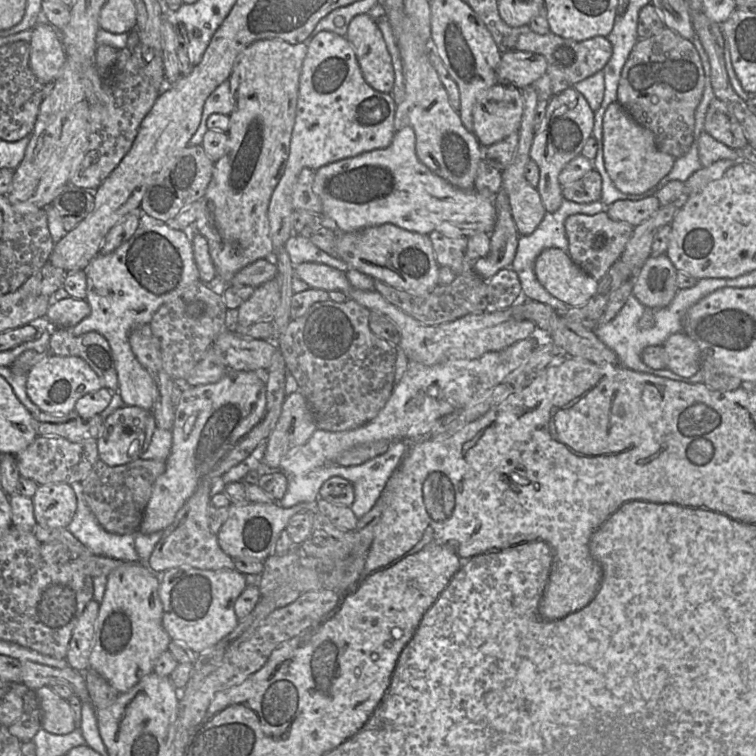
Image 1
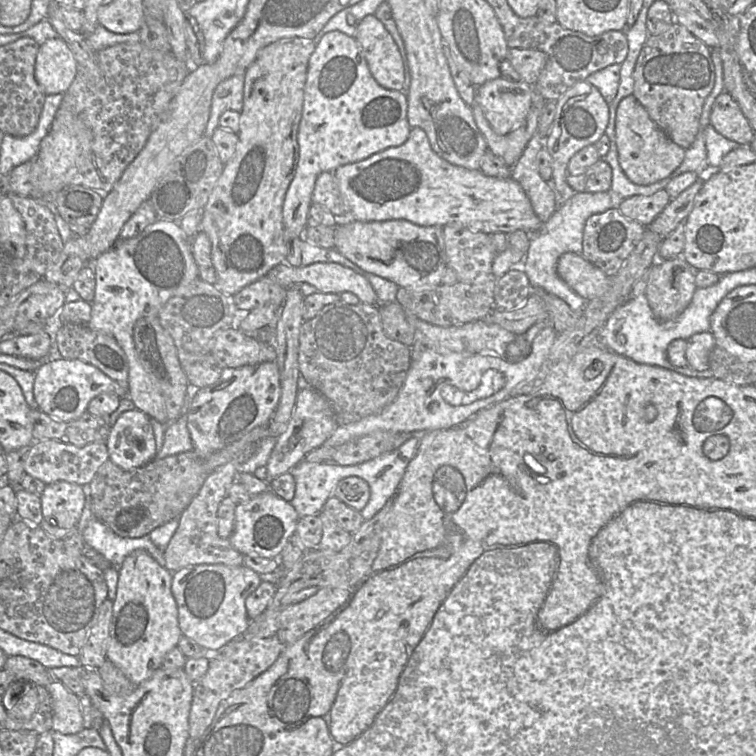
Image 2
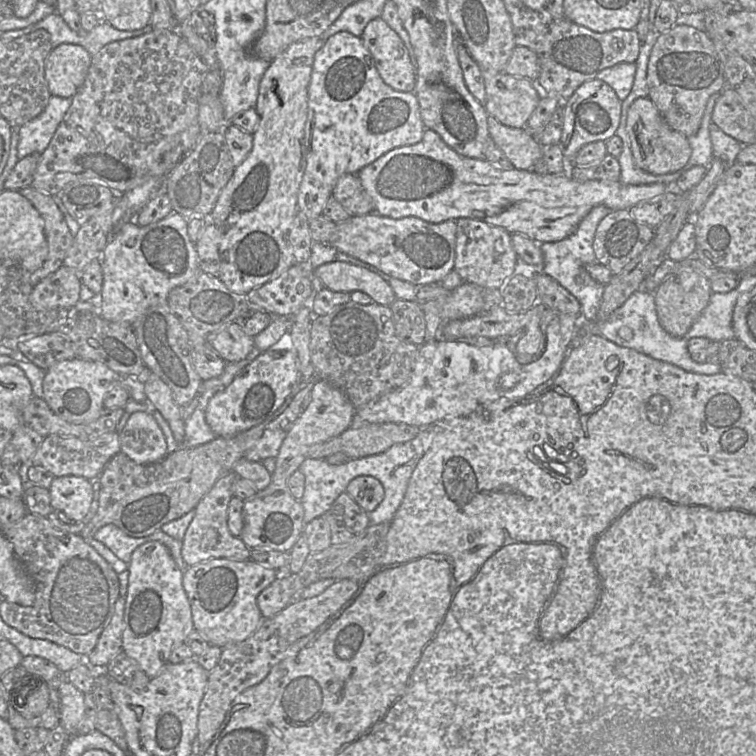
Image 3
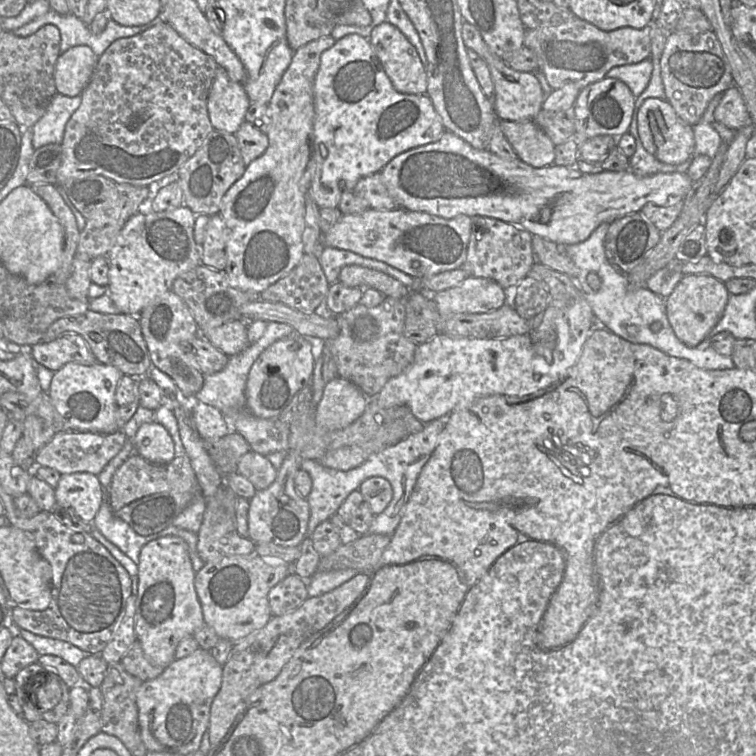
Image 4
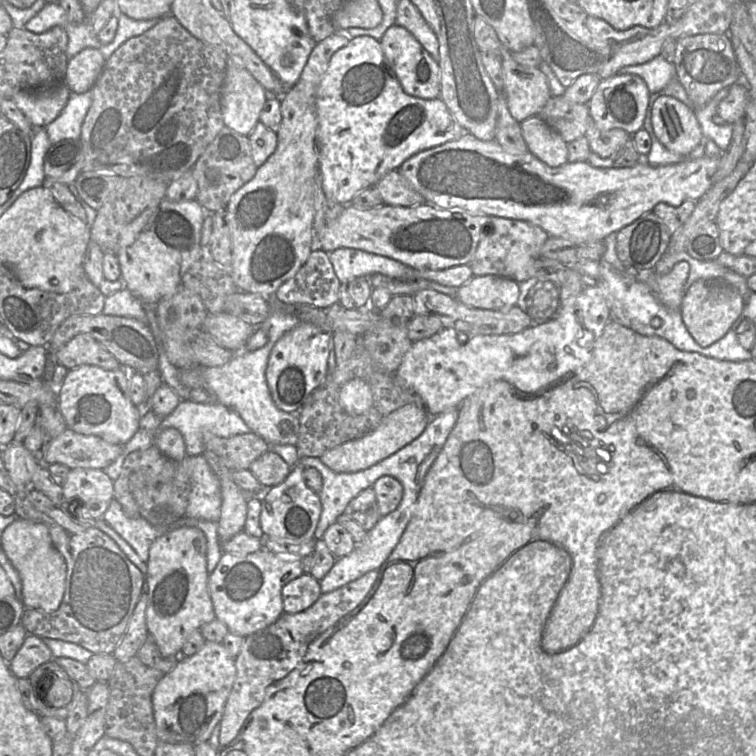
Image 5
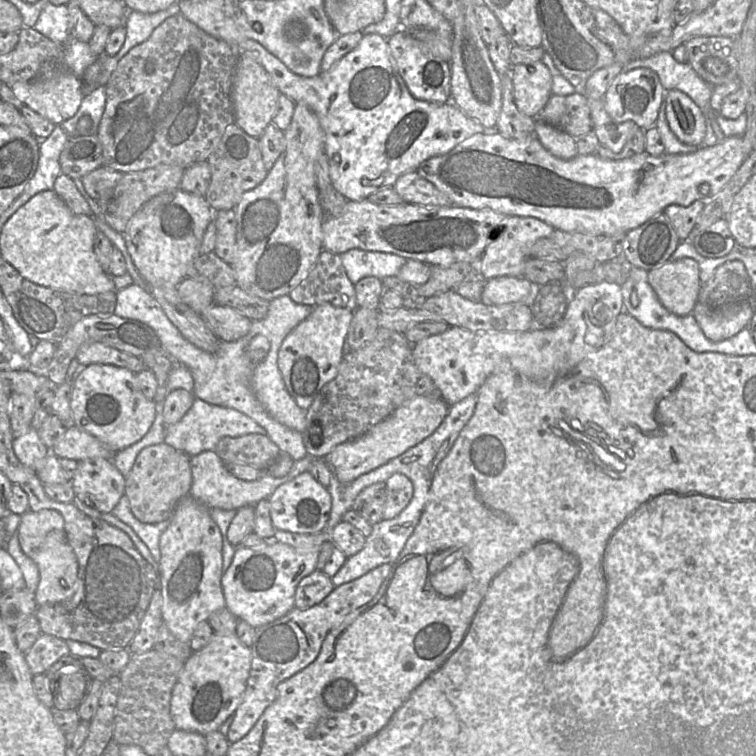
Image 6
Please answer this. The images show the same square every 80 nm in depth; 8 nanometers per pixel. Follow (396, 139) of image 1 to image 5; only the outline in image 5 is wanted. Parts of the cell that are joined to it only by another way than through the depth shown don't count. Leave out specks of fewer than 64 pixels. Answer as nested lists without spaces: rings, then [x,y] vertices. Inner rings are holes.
[[[467,134],[413,155],[397,171],[427,204],[445,210],[521,220],[542,228],[549,237],[584,243],[604,240],[643,214],[652,212],[658,203],[679,206],[688,200],[699,200],[711,189],[712,177],[719,167],[721,157],[703,156],[660,166],[652,166],[641,158],[633,167],[597,168],[587,161],[567,162],[551,167],[529,151],[510,154],[494,139],[482,141]]]

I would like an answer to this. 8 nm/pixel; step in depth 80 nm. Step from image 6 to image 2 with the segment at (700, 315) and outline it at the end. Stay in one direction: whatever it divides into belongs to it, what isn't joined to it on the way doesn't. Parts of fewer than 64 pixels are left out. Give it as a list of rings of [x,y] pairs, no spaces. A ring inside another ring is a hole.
[[[683,258],[658,260],[648,271],[644,295],[661,322],[679,317],[697,289],[694,270]]]

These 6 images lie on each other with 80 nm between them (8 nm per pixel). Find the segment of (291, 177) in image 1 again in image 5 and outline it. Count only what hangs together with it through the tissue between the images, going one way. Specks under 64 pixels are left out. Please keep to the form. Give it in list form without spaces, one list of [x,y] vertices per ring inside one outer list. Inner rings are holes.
[[[370,36],[354,37],[332,55],[316,88],[315,109],[322,189],[327,200],[343,205],[350,204],[359,192],[375,187],[386,174],[397,171],[413,155],[469,134],[440,98],[421,99],[405,93],[384,56],[379,40]]]

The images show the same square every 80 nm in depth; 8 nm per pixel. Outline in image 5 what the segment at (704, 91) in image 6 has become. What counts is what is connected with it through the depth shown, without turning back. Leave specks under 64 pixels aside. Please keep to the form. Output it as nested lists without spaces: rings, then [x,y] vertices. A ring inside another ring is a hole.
[[[663,54],[643,64],[625,66],[618,74],[640,76],[651,94],[659,93],[672,79],[676,78],[675,66]]]

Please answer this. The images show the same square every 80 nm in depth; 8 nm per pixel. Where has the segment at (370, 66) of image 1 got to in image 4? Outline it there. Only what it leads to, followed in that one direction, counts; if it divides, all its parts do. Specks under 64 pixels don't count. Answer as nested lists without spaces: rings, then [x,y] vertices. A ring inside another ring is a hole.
[[[388,22],[380,23],[372,29],[368,40],[396,91],[404,94],[426,94],[427,74],[423,61],[416,48],[397,27]]]

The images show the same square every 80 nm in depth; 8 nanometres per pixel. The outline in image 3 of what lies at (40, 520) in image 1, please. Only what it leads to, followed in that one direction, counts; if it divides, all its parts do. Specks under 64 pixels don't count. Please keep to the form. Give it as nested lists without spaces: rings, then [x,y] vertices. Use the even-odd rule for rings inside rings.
[[[60,476],[54,478],[48,489],[51,498],[48,519],[65,533],[79,534],[88,522],[84,518],[95,497],[93,482],[81,476]]]

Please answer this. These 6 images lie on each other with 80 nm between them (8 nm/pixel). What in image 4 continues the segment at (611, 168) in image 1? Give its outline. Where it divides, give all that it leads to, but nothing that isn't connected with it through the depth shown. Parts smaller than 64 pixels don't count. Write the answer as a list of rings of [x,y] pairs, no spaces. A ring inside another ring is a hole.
[[[649,98],[634,110],[629,133],[642,147],[660,162],[679,165],[686,162],[694,153],[694,128],[684,123],[665,98]]]

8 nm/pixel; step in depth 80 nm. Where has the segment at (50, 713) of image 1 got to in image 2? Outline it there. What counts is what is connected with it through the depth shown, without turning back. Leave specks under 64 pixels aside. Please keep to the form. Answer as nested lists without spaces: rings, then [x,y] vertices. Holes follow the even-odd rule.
[[[61,681],[49,684],[46,689],[53,706],[51,730],[61,734],[75,734],[82,730],[80,697],[71,693]]]

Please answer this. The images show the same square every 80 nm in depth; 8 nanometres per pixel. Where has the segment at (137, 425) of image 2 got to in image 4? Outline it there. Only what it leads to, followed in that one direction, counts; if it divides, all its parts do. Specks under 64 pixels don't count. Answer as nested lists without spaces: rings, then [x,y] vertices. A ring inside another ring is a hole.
[[[156,421],[142,424],[132,443],[134,452],[150,463],[167,464],[176,456],[171,435]]]

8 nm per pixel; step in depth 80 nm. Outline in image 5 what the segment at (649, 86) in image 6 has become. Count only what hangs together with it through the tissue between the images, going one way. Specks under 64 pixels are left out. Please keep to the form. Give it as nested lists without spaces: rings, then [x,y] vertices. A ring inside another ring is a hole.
[[[615,74],[602,79],[588,101],[589,116],[598,129],[607,131],[614,128],[625,130],[630,135],[643,129],[650,105],[651,93],[645,81],[634,74]]]

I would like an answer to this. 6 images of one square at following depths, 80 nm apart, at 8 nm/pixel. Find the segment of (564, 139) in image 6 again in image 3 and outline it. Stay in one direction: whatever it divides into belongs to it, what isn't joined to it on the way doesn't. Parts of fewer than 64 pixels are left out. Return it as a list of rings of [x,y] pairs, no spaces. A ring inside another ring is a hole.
[[[489,116],[489,138],[505,154],[515,169],[533,170],[542,157],[543,147],[524,128],[512,128]]]

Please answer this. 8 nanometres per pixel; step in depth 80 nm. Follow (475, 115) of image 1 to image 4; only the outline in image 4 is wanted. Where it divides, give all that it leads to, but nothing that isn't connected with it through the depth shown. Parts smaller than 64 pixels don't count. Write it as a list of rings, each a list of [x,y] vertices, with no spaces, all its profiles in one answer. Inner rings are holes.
[[[463,23],[463,41],[468,50],[472,50],[487,63],[494,85],[492,104],[495,116],[501,121],[533,120],[542,109],[545,94],[535,73],[520,72],[512,69],[502,58],[491,51],[482,39],[480,32],[473,26]]]

